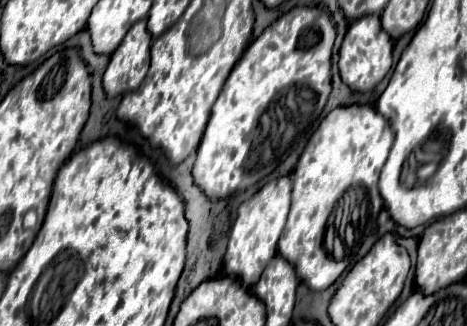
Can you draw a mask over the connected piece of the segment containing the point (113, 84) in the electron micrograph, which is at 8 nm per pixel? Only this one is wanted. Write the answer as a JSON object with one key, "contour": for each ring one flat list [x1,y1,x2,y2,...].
{"contour":[[146,21,136,23,110,57,110,65,104,73,106,97,114,99,140,87,150,67,150,45,152,37,146,29]]}

